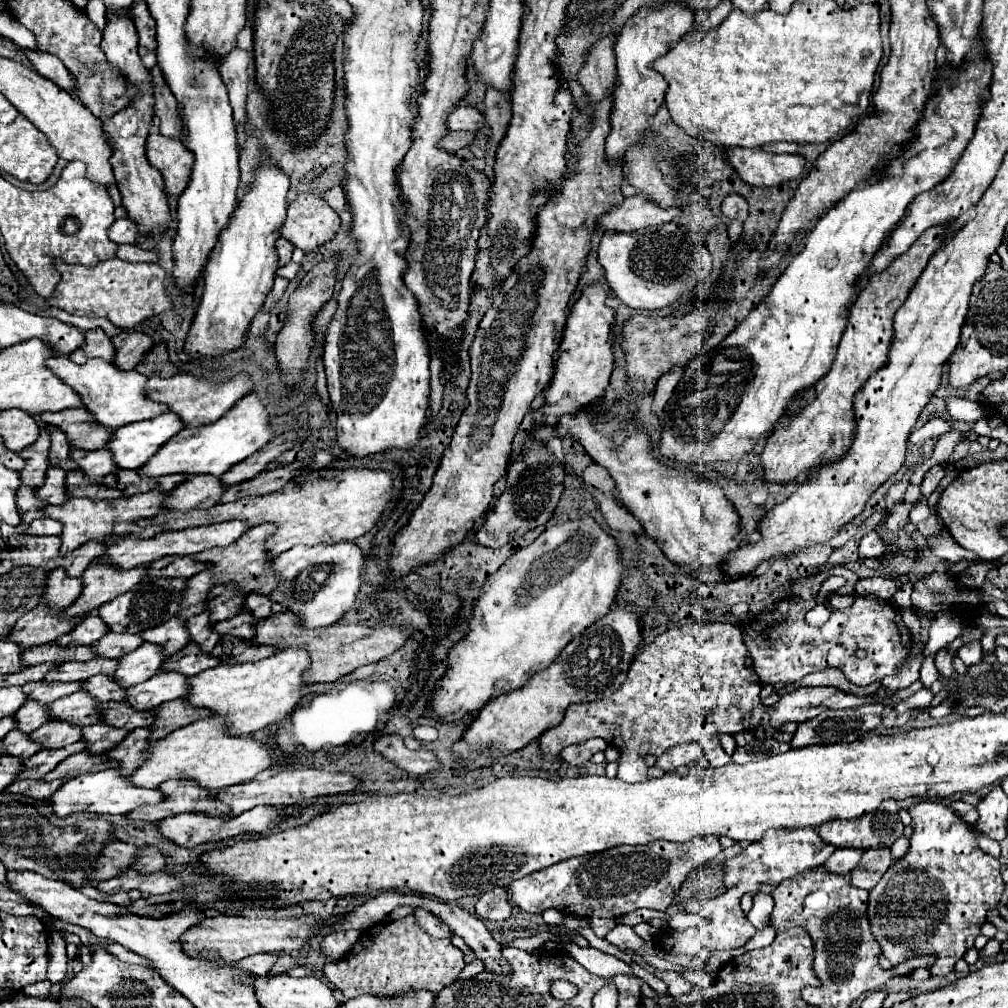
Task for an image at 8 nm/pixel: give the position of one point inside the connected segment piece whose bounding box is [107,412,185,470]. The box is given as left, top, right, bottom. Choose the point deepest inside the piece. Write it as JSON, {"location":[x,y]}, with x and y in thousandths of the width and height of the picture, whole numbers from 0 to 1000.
{"location":[132,441]}

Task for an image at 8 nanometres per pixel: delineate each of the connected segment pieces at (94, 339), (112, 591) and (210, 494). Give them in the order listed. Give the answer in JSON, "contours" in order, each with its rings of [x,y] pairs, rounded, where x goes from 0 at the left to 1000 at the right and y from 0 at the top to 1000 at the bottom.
{"contours":[[[[86,327],[84,329],[86,333],[86,339],[76,345],[74,349],[68,351],[68,355],[74,359],[74,361],[82,361],[86,359],[88,355],[102,355],[102,357],[112,357],[112,351],[116,351],[116,347],[112,347],[112,339],[110,335],[100,327]]],[[[94,556],[82,569],[82,589],[64,605],[66,611],[86,609],[92,603],[98,603],[104,597],[128,587],[134,579],[138,579],[146,571],[146,562],[138,562],[136,565],[116,565],[108,562],[108,558]]],[[[193,470],[170,488],[170,492],[164,496],[164,502],[170,502],[174,506],[207,504],[219,496],[219,490],[223,486],[225,482],[217,478],[215,472]]]]}

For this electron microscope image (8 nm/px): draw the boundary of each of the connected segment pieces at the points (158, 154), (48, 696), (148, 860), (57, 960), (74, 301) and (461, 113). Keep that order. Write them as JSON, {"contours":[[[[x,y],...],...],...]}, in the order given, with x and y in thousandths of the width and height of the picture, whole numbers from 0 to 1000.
{"contours":[[[[148,133],[146,159],[160,171],[166,192],[178,194],[184,188],[191,165],[191,153],[182,147],[180,139],[164,137],[162,133]]],[[[41,675],[41,677],[29,677],[29,679],[25,679],[23,687],[31,694],[51,698],[53,694],[57,694],[61,690],[66,690],[66,688],[72,688],[72,687],[80,685],[82,679],[84,677],[45,677],[45,675]]],[[[142,839],[142,843],[136,847],[136,855],[130,861],[138,865],[156,865],[164,861],[164,849],[154,839]]],[[[53,925],[51,937],[49,937],[49,958],[47,958],[47,970],[55,976],[64,970],[66,964],[66,946],[64,946],[64,933]]],[[[108,256],[92,266],[80,262],[66,262],[55,258],[55,266],[61,270],[61,280],[47,296],[47,304],[59,304],[74,313],[102,313],[118,325],[132,325],[134,321],[156,313],[170,306],[170,296],[164,286],[164,268],[158,262],[124,260]]],[[[451,105],[449,111],[445,111],[443,127],[445,129],[465,129],[471,131],[481,125],[481,117],[473,107],[467,105]]]]}

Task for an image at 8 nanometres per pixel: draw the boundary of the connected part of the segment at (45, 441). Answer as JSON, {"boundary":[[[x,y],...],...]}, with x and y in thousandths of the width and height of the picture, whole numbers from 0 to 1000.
{"boundary":[[[47,421],[41,423],[41,435],[19,448],[21,454],[25,454],[27,462],[21,466],[23,482],[41,482],[47,472],[49,464],[49,431],[45,431]]]}

